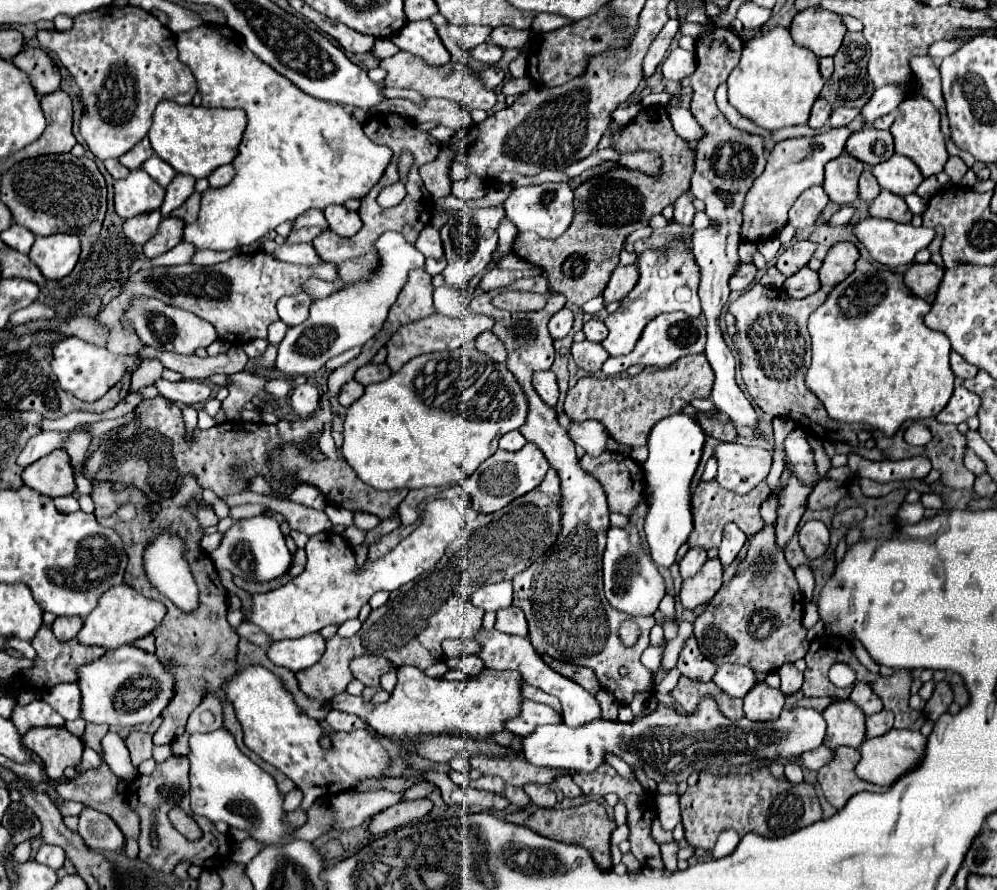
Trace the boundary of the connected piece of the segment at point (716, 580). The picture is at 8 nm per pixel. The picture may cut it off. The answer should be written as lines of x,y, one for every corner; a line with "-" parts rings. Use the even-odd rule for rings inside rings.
717,558
707,560
705,568
689,580
683,580
683,588
679,594
679,600
683,608
695,610
701,604
707,604
721,588
723,584
723,566

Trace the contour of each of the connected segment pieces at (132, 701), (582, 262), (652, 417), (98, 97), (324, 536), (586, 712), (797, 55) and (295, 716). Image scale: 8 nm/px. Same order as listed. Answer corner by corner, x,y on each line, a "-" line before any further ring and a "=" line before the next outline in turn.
121,646
107,652
101,660
79,668
79,688
85,708
81,718
85,722
109,726
139,726
153,722
173,696
173,678
155,654
147,654
137,646
=
649,106
649,110
641,110
633,118
633,122
629,122
621,130
607,130
607,136
611,138
611,148
621,154
655,150
661,158
659,172
649,176
627,166
613,166
605,174
595,176
573,190
575,216
565,234
545,244
543,238
533,236
531,232
523,232
517,234
513,244
517,256
547,270
551,290
565,294
565,298
577,306
583,306
587,300
605,290
611,272
619,264
619,252
625,238
641,226
649,226
649,220
655,214
661,214
665,206
685,194
689,190
691,174
695,172
695,148
691,148
687,140
677,136
663,106
=
703,354
697,356
697,360
693,360
693,356
683,356
667,368
647,366
641,374
627,378
585,376
573,388
569,388
565,398
565,414
577,424
589,418
599,420
605,424
609,434
625,446
645,446
651,428
661,418
679,414
695,398
709,398
713,380
713,368
=
107,6
87,14
81,14
73,20
73,28
67,32
37,32
37,40
41,48
57,54
59,62
71,72
77,86
81,88
81,102
85,104
85,112
79,122
81,136
85,138
91,154
99,160
121,158
135,144
139,144
149,128
153,110
161,100
173,100
177,104
191,104
197,82
191,70
177,58
175,34
163,26
155,16
137,8
137,6
=
431,500
423,512
423,518
421,518
421,524
417,530
413,530
405,540
401,540
397,544
397,548
393,548
389,554
385,554
383,558
377,558
377,560
367,560
357,571
355,557
345,538
335,532
319,532
319,534
311,536
305,546
305,552
307,552
305,570
299,576
291,578
283,588
275,588
267,594
255,594
253,596
255,608
253,608
253,614
249,620
253,624
261,626
273,640
283,640
283,638
301,638
309,632
317,632
317,630
325,628
327,624
339,626
347,618
357,618
361,606
365,606
375,592
397,590
399,586
407,584
409,580
415,580
419,574
423,574
433,564
437,564
437,560
445,552
445,546
455,538
457,530
461,528
461,522
463,522
463,516
447,500
=
483,630
479,632
477,642
483,646
479,656
483,658
487,668
495,668
495,670
519,670
523,680
531,686
537,686
553,696
557,696
561,700
561,708
563,708
563,716
565,716
565,724
569,726
577,726
583,724
585,720
593,720
601,716
601,706
595,700
593,694
589,694
585,688
581,688
577,682
561,676
559,672
551,670
543,658
535,652
535,648
529,644
529,638
523,636
513,636
513,634
505,634
499,630
=
773,28
743,48
739,64
727,78
729,104
765,130
807,124
811,106
819,98
825,80
819,74
817,56
793,42
787,28
=
259,664
239,670
229,682
223,684
223,692
233,704
237,720
243,726
245,746
259,754
265,762
277,766
297,786
309,782
311,786
323,788
321,794
339,794
353,788
361,778
383,776
385,768
389,766
387,750
367,730
337,732
333,734
333,750
321,750
321,724
311,720
295,704
293,694
285,688
277,674

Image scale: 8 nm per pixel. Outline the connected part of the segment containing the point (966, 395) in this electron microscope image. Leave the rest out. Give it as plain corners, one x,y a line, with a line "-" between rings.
957,384
951,400
941,410
941,414
937,414
937,420
947,424
961,424
967,418
977,416
979,408
981,408
981,398
975,392
967,390
963,384

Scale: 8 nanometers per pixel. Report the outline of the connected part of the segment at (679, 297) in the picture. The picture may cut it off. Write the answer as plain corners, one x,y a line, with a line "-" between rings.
683,234
673,238
669,248
651,248
639,254
637,270
639,270
639,282
635,284
635,288
621,300
619,308
605,318
609,336
601,344
611,356
629,354
633,350
637,336
641,336
645,324
663,312
683,310
689,316
695,316
695,318
701,316
701,302
697,296
701,268
693,252
687,248

